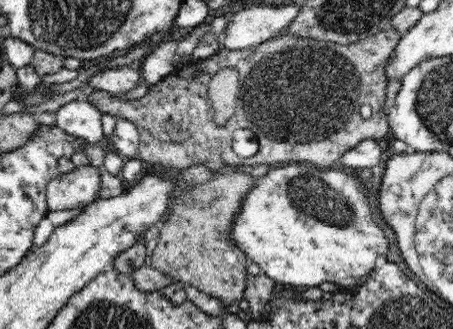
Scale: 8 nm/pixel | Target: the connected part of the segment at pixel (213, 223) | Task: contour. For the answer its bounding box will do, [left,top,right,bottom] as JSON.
[151,172,255,307]

